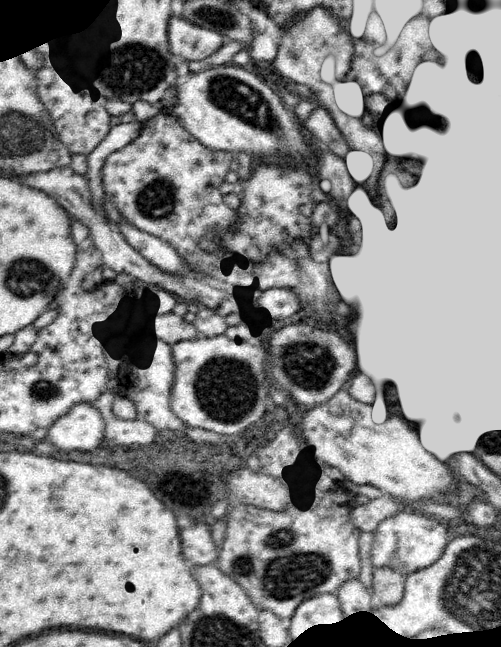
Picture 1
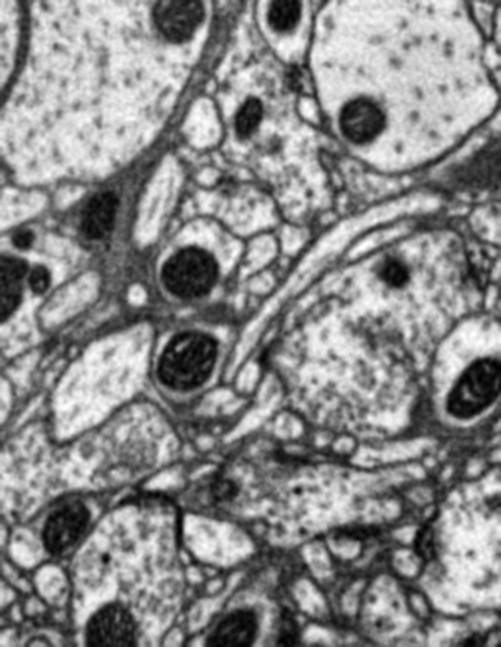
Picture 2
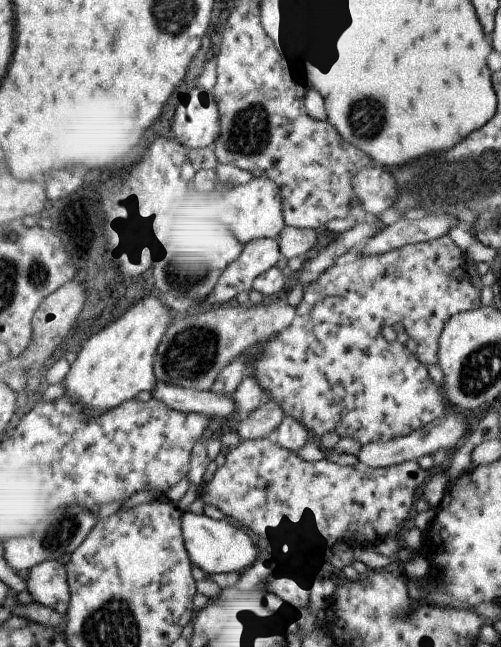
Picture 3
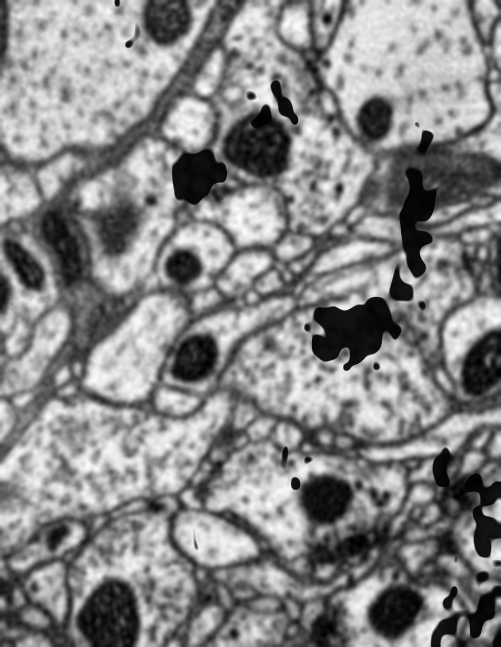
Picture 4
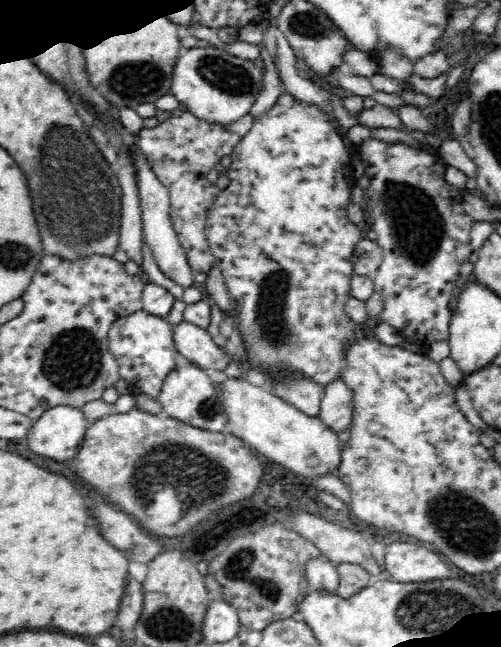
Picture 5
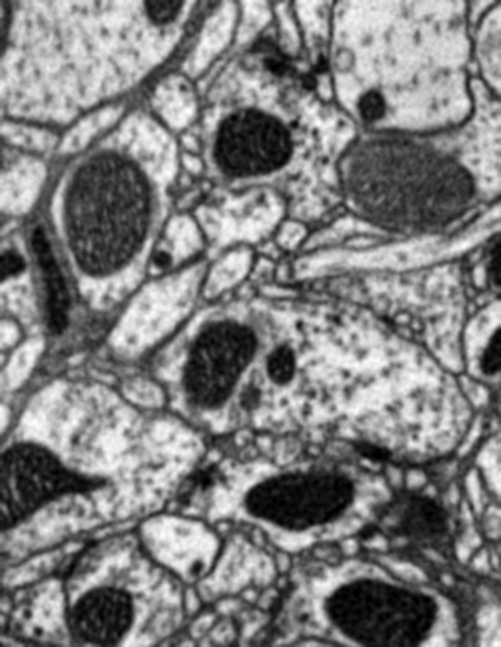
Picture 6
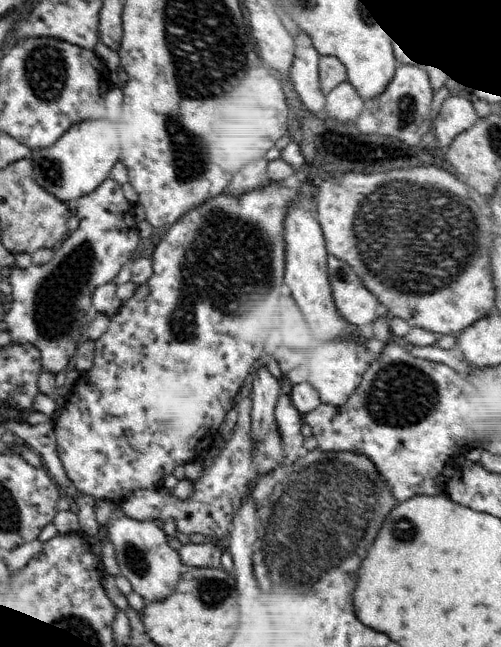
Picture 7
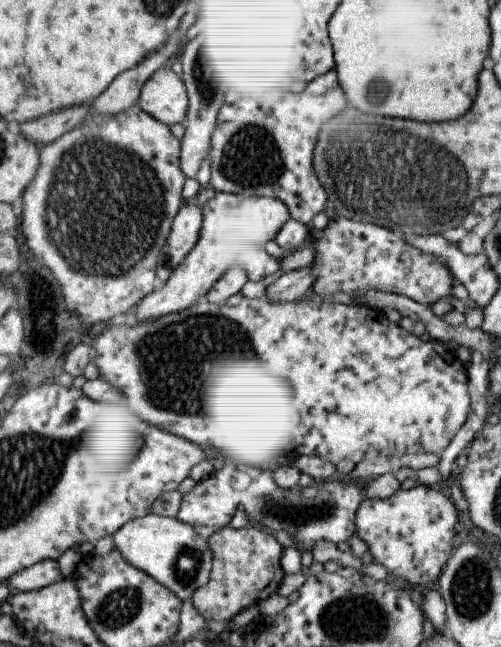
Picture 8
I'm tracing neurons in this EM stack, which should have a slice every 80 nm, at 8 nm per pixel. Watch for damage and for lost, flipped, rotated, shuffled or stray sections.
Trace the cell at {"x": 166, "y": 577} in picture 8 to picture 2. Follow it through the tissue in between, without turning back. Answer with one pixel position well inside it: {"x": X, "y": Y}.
{"x": 214, "y": 541}

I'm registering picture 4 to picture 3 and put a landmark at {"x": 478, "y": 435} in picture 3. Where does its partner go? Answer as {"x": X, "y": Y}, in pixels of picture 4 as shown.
{"x": 473, "y": 438}

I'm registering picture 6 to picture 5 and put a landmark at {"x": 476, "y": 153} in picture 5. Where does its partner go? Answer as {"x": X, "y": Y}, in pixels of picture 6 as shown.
{"x": 370, "y": 575}

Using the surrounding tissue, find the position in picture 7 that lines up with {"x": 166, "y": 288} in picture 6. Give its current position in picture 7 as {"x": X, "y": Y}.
{"x": 314, "y": 267}

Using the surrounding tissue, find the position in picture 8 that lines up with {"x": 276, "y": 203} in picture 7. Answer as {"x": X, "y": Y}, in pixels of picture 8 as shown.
{"x": 129, "y": 352}

